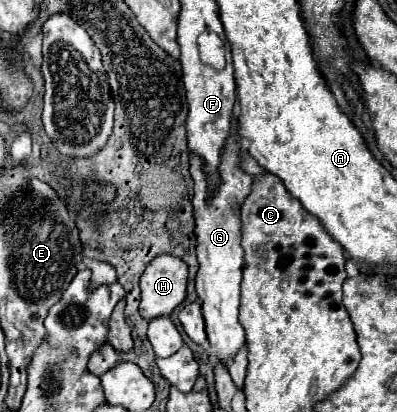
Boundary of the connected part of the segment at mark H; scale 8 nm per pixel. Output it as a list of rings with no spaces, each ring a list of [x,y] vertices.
[[[173,255],[155,257],[141,277],[141,317],[151,321],[171,315],[173,309],[185,301],[187,277],[187,265],[181,259]]]

